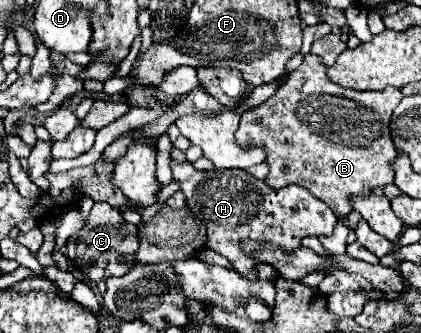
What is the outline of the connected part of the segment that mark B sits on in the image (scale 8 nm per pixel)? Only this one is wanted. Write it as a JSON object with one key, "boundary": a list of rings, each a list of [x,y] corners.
{"boundary":[[[308,53],[304,63],[292,71],[290,79],[276,89],[276,93],[262,105],[242,113],[235,134],[236,143],[243,149],[251,146],[268,147],[270,173],[266,183],[274,189],[296,183],[308,189],[316,199],[330,205],[330,209],[342,217],[350,213],[350,195],[367,197],[374,188],[394,183],[392,159],[396,159],[396,147],[390,139],[388,123],[394,107],[400,103],[400,89],[386,87],[384,91],[354,91],[340,87],[328,79],[328,65],[318,55]]]}

